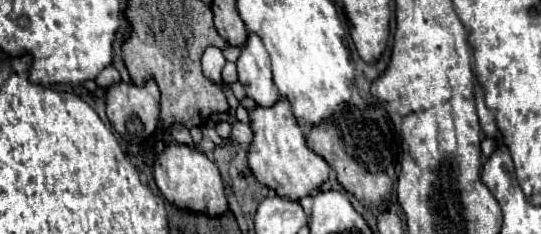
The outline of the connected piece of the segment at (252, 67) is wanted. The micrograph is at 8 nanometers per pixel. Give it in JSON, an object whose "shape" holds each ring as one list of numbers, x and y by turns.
{"shape":[[250,33,236,65,246,95,252,97,260,107,272,107,280,99,280,93,274,89,268,51,258,35]]}

